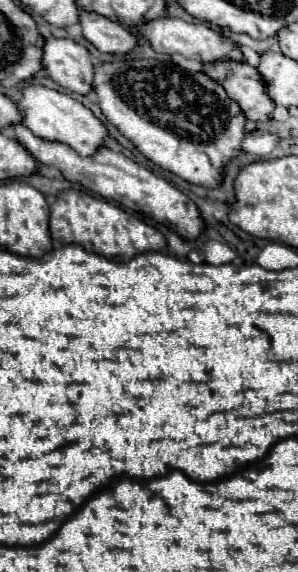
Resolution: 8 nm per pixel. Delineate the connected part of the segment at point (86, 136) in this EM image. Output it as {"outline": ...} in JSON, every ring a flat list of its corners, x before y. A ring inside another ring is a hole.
{"outline":[[29,85,23,91,19,109,25,115,25,125,37,137,43,137,45,141,59,141,59,143,71,145,71,149,75,149,81,157,89,157,91,153,95,153,95,149,103,147,107,139,111,139,107,127,91,113,91,109,87,109,85,105,81,105,79,101,75,101,65,93,51,91,41,85]]}

